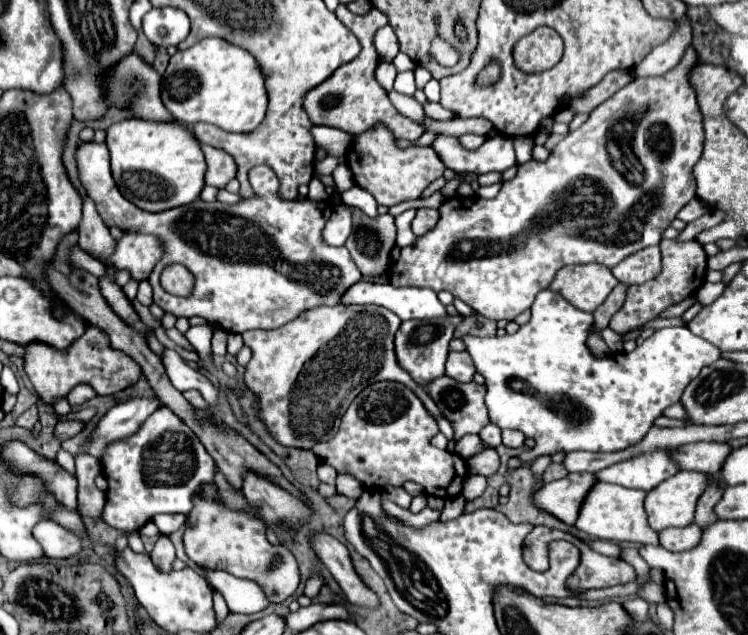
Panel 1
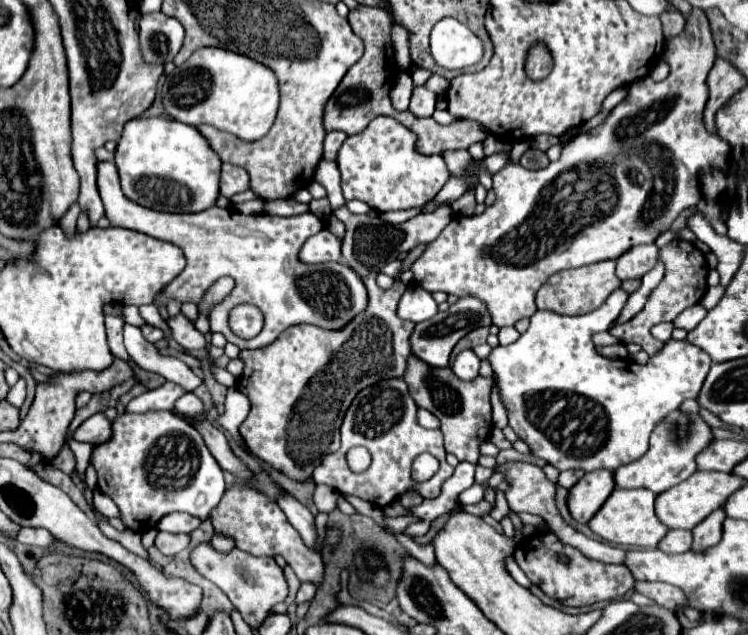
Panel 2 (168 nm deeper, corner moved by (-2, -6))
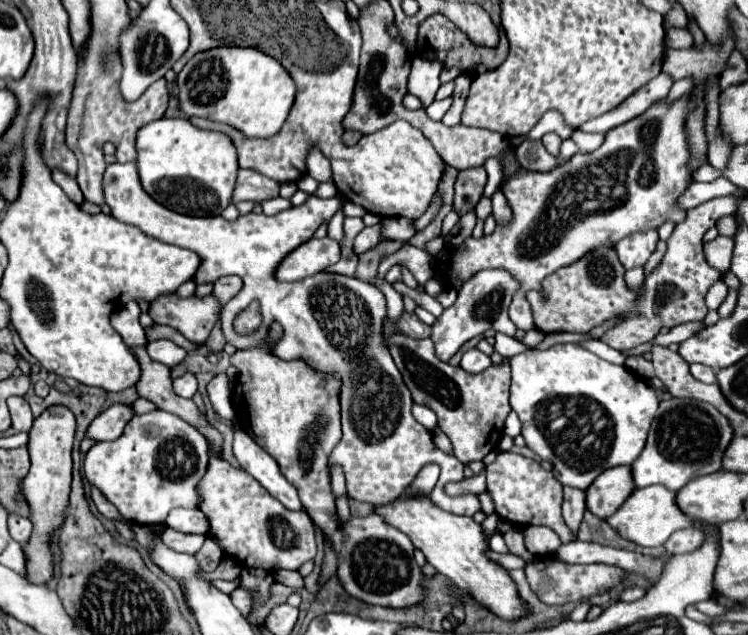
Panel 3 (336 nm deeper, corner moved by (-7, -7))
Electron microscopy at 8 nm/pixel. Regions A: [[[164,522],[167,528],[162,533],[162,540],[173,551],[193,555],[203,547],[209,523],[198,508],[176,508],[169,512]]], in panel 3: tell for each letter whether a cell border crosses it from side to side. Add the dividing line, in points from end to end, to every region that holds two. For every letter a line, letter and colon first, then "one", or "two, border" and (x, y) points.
A: two, border (167, 528), (171, 526), (182, 532), (205, 534)

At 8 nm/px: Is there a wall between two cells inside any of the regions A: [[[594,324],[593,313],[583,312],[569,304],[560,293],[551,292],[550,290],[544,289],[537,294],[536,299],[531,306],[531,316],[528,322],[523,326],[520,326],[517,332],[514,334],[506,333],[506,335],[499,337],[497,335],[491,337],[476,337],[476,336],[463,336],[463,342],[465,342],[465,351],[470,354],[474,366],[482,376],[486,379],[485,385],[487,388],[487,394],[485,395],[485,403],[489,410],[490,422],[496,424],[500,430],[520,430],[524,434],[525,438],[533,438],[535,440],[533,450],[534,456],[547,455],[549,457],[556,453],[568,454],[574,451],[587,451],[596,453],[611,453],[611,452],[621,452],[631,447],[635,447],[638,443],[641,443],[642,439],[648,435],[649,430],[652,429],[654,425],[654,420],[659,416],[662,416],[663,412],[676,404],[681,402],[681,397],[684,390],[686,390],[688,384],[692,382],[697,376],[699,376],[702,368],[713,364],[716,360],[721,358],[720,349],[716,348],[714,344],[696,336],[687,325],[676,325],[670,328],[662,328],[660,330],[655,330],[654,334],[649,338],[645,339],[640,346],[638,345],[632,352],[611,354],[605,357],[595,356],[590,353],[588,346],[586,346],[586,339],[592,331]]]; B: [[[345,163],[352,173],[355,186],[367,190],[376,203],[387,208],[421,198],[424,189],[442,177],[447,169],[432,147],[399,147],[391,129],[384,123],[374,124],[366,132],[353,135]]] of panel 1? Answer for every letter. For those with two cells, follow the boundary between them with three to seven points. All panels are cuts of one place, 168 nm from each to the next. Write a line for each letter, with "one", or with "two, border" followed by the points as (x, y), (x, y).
A: one
B: one

